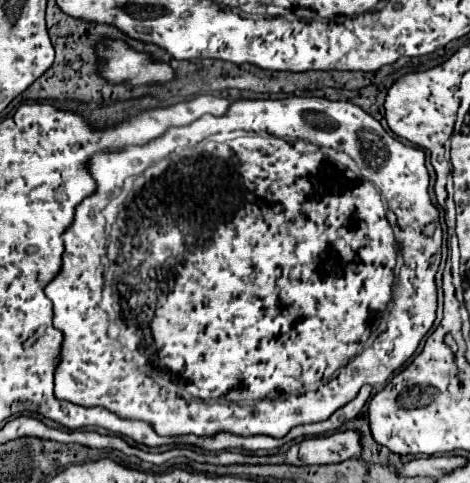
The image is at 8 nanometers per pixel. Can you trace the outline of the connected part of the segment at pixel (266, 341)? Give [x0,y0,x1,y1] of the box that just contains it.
[45,96,441,438]

